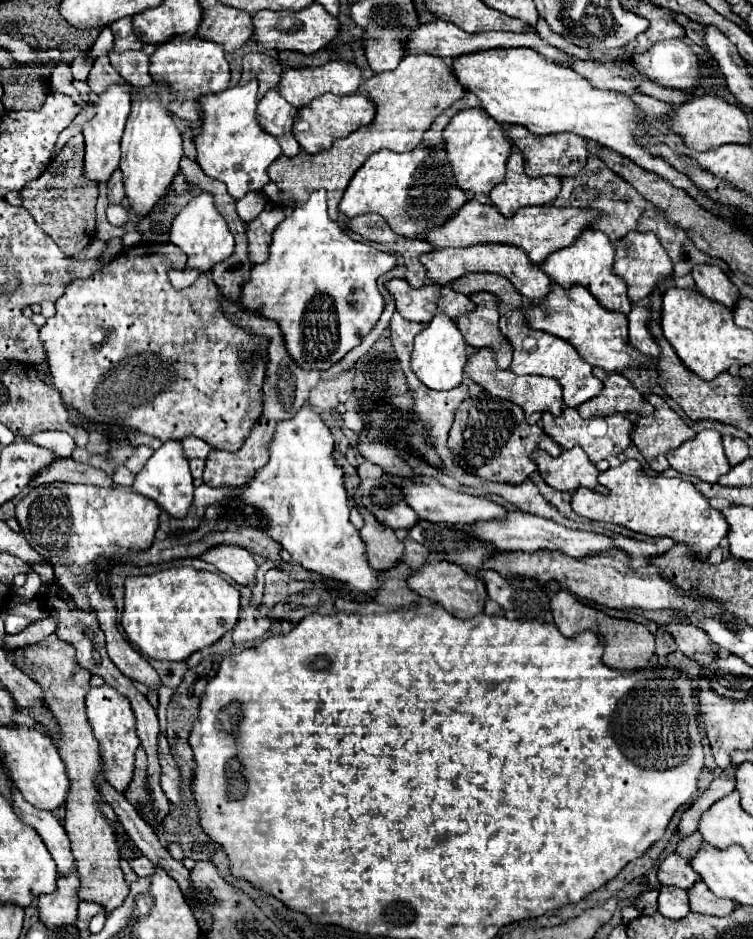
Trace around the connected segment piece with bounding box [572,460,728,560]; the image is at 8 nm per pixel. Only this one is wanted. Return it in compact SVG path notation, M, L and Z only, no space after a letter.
M626 460L616 468L608 468L598 476L598 484L608 488L606 496L588 488L578 488L574 492L572 510L578 516L618 524L646 536L668 536L674 542L690 546L700 560L706 560L708 552L716 548L728 532L724 516L714 510L690 482L682 478L664 478L660 474L648 476L636 460Z

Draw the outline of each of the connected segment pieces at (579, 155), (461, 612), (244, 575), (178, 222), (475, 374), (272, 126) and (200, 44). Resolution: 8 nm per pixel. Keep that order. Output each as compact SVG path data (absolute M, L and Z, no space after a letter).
M510 126L508 128L508 138L512 144L518 146L518 150L524 156L524 174L526 176L542 176L542 174L554 174L558 178L564 176L576 176L582 166L588 160L588 142L582 136L560 132L560 134L546 134L546 136L536 136L528 132L526 128L520 126Z
M436 562L436 564L424 564L420 570L416 570L410 578L408 578L408 586L440 604L442 608L446 608L448 612L452 612L452 616L456 618L462 618L462 620L468 620L470 616L476 616L484 610L484 604L488 600L488 594L486 594L486 586L482 582L482 578L476 574L476 572L468 572L464 568L460 568L458 564L452 564L452 562Z
M218 544L210 550L206 550L200 560L214 564L222 574L230 576L234 582L242 586L250 586L250 580L256 576L256 562L252 554L240 546L232 544Z
M206 192L192 198L180 210L180 214L174 218L172 228L170 228L170 244L178 246L182 250L182 254L188 256L186 266L182 270L176 270L176 268L168 270L168 278L170 278L170 282L176 290L188 288L190 284L194 284L202 272L208 272L208 270L214 268L214 264L218 264L222 260L228 260L228 256L232 256L232 252L234 252L234 236L228 230L226 220L216 210L214 198Z
M478 350L476 354L472 354L464 366L464 372L476 382L480 384L486 392L490 392L492 396L498 396L498 398L504 398L504 400L512 400L514 404L518 404L524 414L526 414L526 420L528 424L538 424L540 416L544 412L550 412L550 414L558 414L562 412L562 388L556 380L552 378L544 378L544 376L516 376L514 372L510 370L500 370L496 368L496 362L492 358L492 352L490 350Z
M278 88L268 90L268 94L258 102L256 118L258 126L278 140L284 156L296 156L300 152L300 146L292 136L296 108L278 94Z
M174 38L170 42L164 42L156 48L156 52L150 56L150 76L154 82L170 84L172 90L176 90L176 98L170 102L168 110L188 122L200 120L200 104L198 98L204 94L222 92L228 88L231 73L228 60L222 52L222 48L216 42L200 40L200 38Z

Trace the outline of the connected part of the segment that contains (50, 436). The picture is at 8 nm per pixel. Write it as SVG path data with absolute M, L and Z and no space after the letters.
M38 432L36 436L30 436L28 442L38 444L42 448L48 448L60 458L70 458L72 450L76 448L76 442L72 446L72 438L66 432Z

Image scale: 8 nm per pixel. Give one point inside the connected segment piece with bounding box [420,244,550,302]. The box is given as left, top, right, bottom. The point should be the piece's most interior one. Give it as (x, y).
(444, 266)

